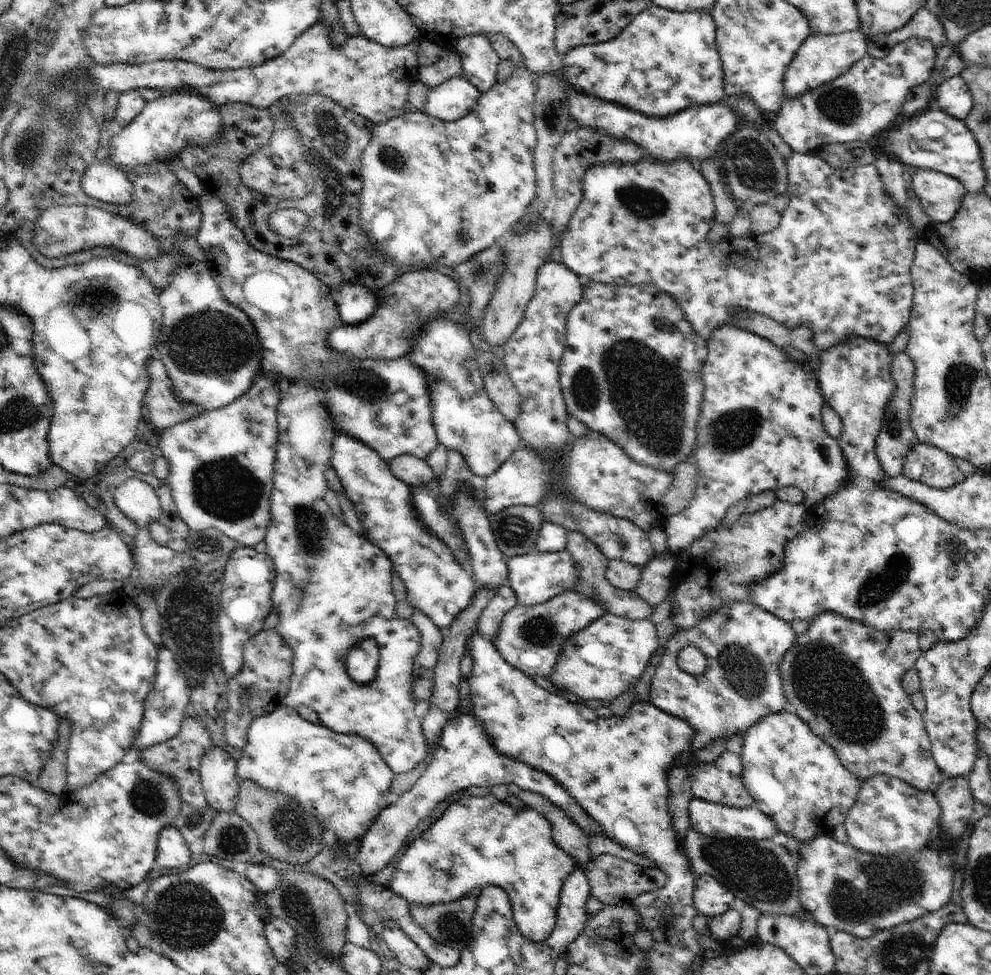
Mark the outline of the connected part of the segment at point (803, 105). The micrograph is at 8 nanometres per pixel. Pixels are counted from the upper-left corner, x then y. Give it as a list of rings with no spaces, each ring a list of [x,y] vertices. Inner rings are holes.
[[[926,39],[905,40],[897,44],[890,54],[882,59],[872,58],[866,53],[848,72],[844,72],[836,80],[824,82],[796,98],[783,97],[779,110],[772,116],[774,129],[793,152],[802,154],[815,153],[818,155],[824,146],[832,146],[832,144],[876,140],[892,127],[910,90],[924,84],[932,76],[935,62],[935,48]]]

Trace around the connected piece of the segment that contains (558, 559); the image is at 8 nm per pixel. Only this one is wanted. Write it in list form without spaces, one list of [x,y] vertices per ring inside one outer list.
[[[564,549],[560,552],[529,551],[523,555],[509,558],[507,562],[508,584],[516,593],[518,605],[538,606],[552,600],[556,595],[564,591],[572,591],[578,584],[578,570],[572,562],[572,555]]]

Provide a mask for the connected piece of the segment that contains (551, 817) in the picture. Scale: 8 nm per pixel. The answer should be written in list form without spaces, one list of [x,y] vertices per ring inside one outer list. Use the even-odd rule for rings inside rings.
[[[522,792],[520,796],[528,806],[538,810],[552,824],[552,834],[554,842],[558,848],[568,852],[578,866],[584,866],[589,860],[590,850],[588,847],[589,836],[580,830],[564,810],[560,810],[553,802],[548,802],[547,798],[534,794],[534,792]]]

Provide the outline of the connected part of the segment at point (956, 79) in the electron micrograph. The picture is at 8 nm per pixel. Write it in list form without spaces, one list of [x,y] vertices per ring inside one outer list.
[[[952,76],[938,85],[934,102],[938,110],[958,120],[965,120],[973,106],[972,93],[962,76]]]

